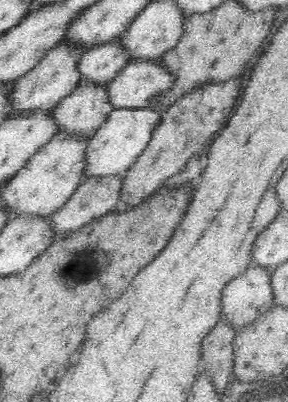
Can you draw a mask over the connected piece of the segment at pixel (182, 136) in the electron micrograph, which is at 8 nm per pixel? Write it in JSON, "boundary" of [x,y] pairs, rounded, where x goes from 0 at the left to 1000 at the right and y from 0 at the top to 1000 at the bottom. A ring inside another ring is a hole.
{"boundary":[[[823,194],[760,209],[719,209],[649,236],[632,236],[594,269],[559,284],[552,308],[531,321],[517,353],[476,398],[417,443],[413,500],[399,525],[469,517],[490,502],[545,485],[580,460],[583,443],[628,428],[649,403],[684,388],[705,366],[774,318],[830,244]]]}

